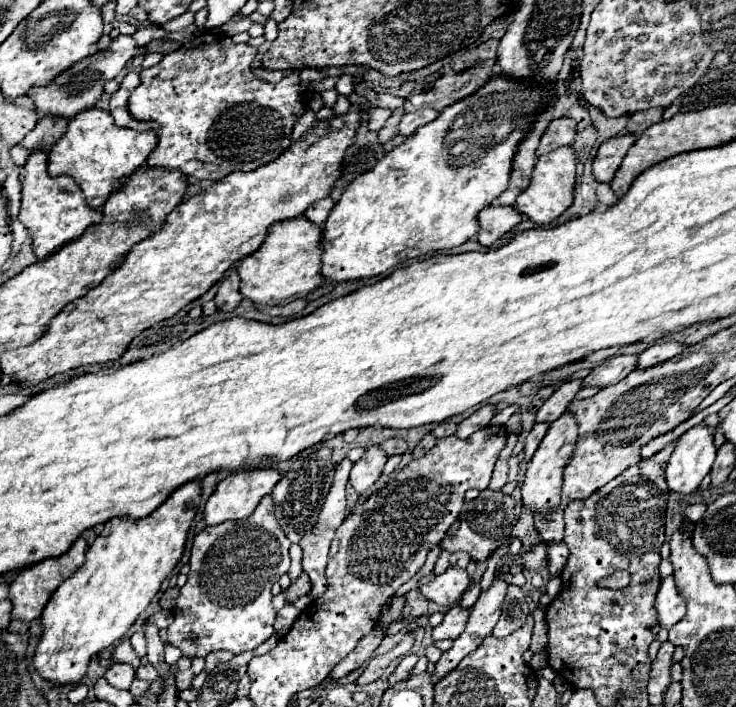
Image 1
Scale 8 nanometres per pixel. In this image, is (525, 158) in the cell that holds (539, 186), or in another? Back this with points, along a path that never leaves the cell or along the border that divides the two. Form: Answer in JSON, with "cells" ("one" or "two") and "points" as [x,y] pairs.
{"cells":"two","points":[[514,206],[516,199],[520,196],[520,193],[523,193],[528,188],[528,185],[530,185],[532,171],[536,166],[537,156]]}

